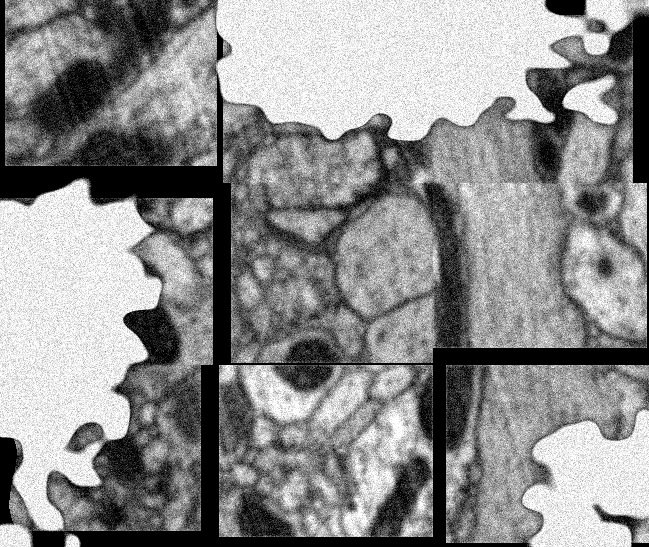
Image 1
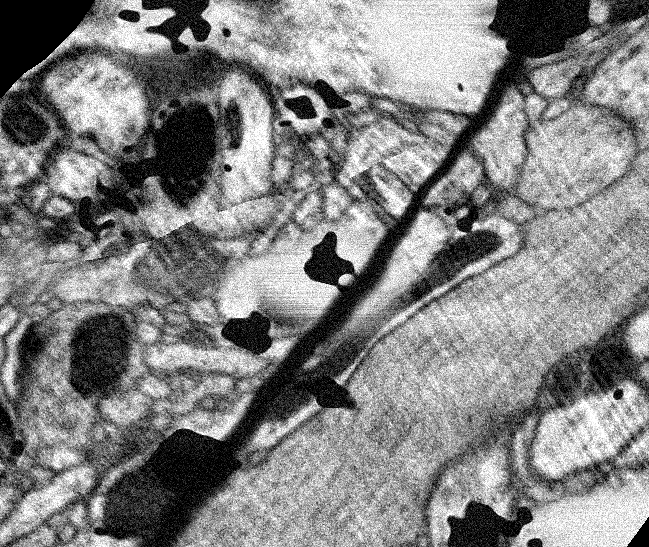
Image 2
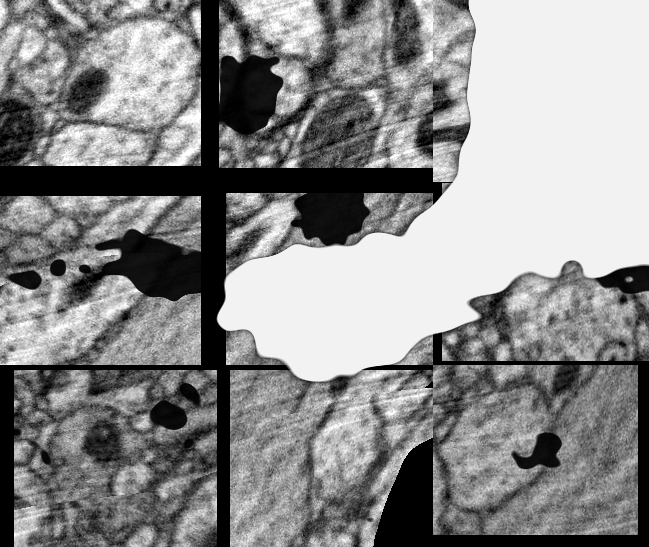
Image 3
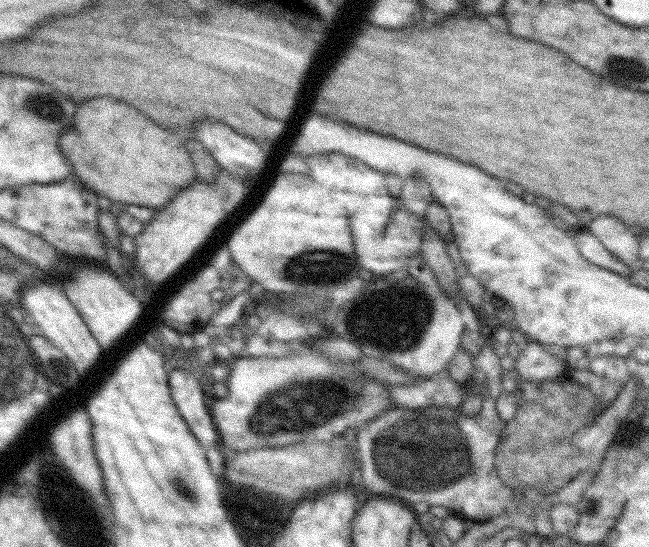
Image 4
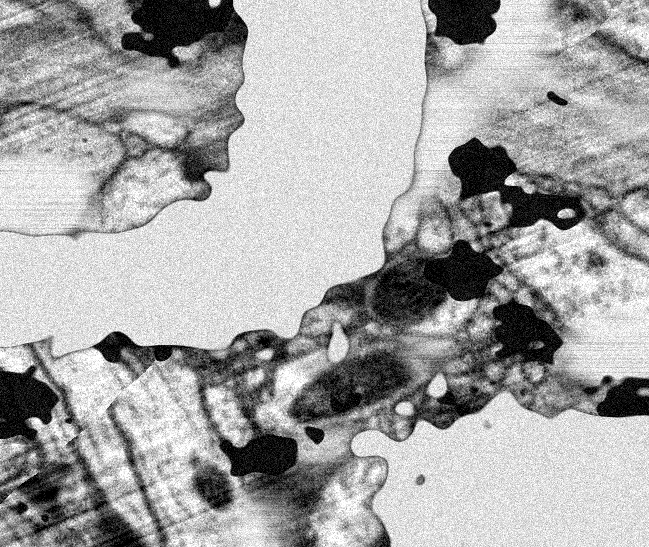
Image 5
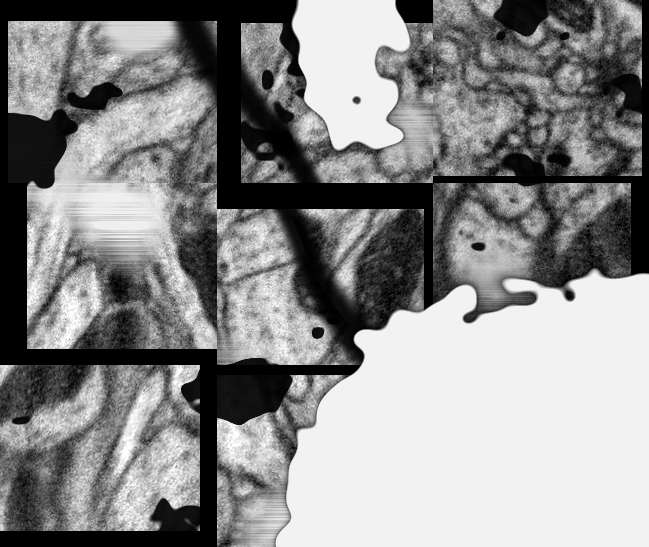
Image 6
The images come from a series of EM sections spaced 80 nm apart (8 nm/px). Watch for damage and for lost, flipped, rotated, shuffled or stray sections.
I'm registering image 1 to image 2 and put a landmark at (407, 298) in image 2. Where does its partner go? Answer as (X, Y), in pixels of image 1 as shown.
(448, 250)

